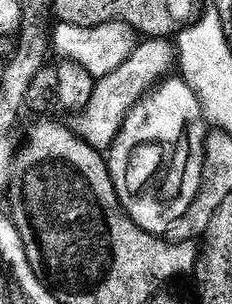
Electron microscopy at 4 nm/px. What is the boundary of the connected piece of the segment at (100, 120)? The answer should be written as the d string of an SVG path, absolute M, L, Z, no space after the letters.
M156 37L139 42L122 66L108 76L101 78L96 84L91 103L86 110L86 117L90 129L85 132L85 139L95 151L101 153L111 152L115 146L116 137L120 133L121 125L132 110L134 104L151 90L152 84L160 78L167 76L174 60L174 51L171 44L164 42L163 38Z

